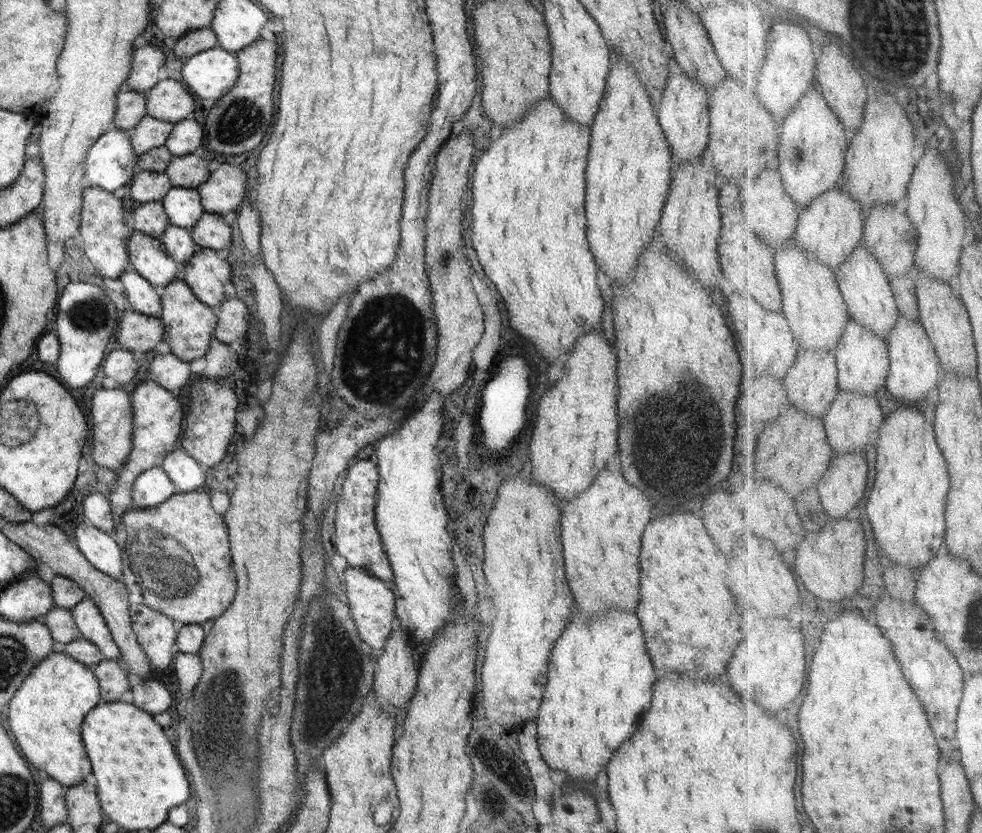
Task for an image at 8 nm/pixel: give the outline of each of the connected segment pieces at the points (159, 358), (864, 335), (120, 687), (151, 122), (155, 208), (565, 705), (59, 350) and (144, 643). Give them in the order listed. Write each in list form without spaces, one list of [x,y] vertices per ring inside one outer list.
[[[172,353],[157,355],[148,366],[148,378],[156,380],[172,394],[180,394],[180,388],[190,380],[190,363]]]
[[[851,319],[847,334],[840,341],[839,358],[839,383],[844,391],[860,391],[864,395],[876,395],[880,388],[887,386],[891,377],[892,357],[889,342],[881,338],[869,326],[862,325]]]
[[[104,659],[92,666],[100,684],[100,704],[118,702],[124,692],[130,690],[130,682],[117,660]]]
[[[146,115],[135,127],[134,134],[130,137],[132,148],[138,157],[148,150],[165,146],[166,140],[173,130],[171,122],[164,122],[156,117]]]
[[[147,202],[132,212],[134,230],[148,236],[160,239],[166,227],[170,225],[169,218],[161,202]]]
[[[576,604],[573,610],[566,629],[550,653],[548,680],[535,718],[536,737],[542,758],[550,769],[566,773],[570,777],[569,782],[594,782],[616,748],[632,736],[640,714],[648,710],[656,674],[646,650],[640,620],[634,612],[612,607],[602,615],[586,615]]]
[[[70,282],[58,298],[56,329],[47,331],[36,344],[40,362],[56,364],[60,382],[66,388],[82,388],[96,376],[98,366],[106,357],[106,344],[110,342],[121,312],[107,296],[106,290],[84,282]]]
[[[130,604],[131,628],[137,641],[152,664],[158,670],[167,669],[173,664],[176,646],[174,621],[146,604]]]

